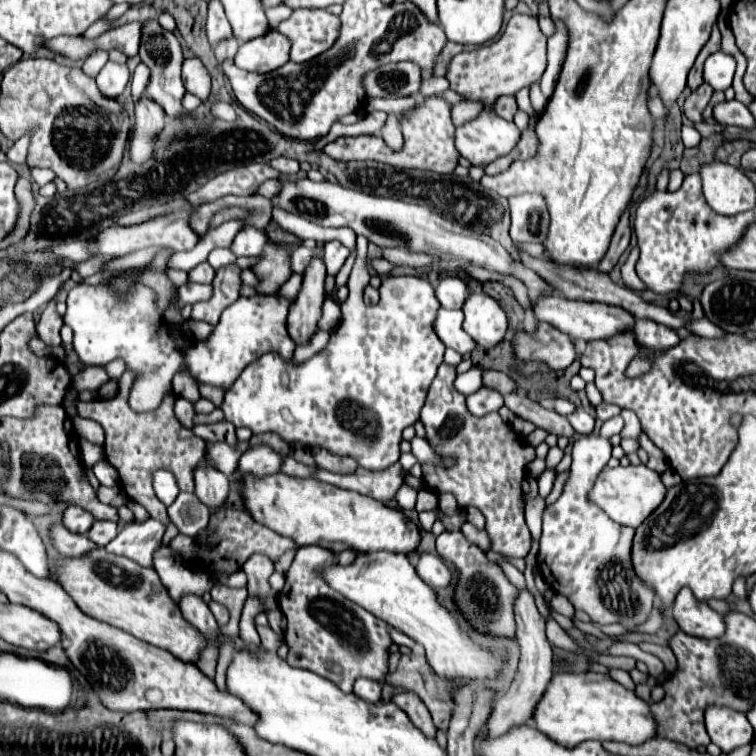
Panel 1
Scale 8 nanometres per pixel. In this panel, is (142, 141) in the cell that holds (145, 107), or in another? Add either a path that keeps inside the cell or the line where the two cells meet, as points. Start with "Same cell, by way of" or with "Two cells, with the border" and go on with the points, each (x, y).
Same cell, by way of (143, 124)

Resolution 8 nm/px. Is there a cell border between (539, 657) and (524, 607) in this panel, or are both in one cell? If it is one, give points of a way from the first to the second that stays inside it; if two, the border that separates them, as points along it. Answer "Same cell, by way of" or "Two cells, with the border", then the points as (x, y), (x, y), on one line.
Same cell, by way of (541, 651)

